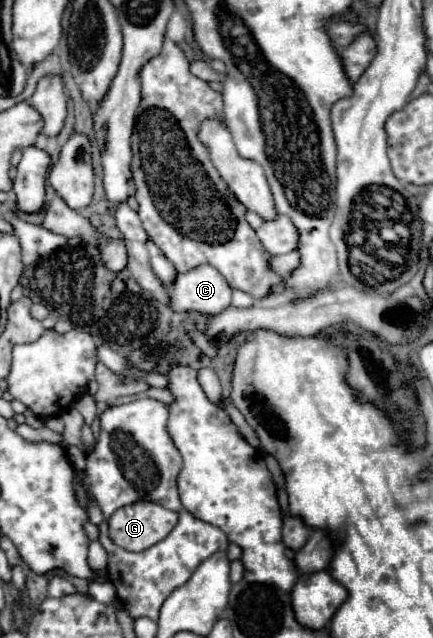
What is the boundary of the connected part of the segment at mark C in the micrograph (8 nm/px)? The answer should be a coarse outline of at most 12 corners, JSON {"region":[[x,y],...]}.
{"region":[[212,265],[180,273],[172,309],[214,315],[232,289]]}

